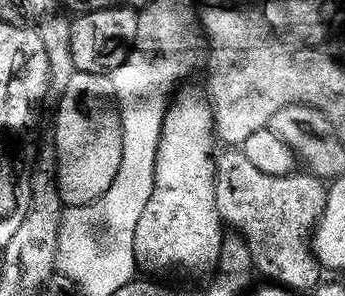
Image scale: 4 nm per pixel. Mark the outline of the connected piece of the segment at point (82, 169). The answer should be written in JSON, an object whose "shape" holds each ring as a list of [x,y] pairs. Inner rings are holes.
{"shape":[[[74,70],[60,92],[55,139],[57,190],[66,205],[89,206],[109,189],[119,168],[121,121],[117,118],[110,89],[102,77]]]}

